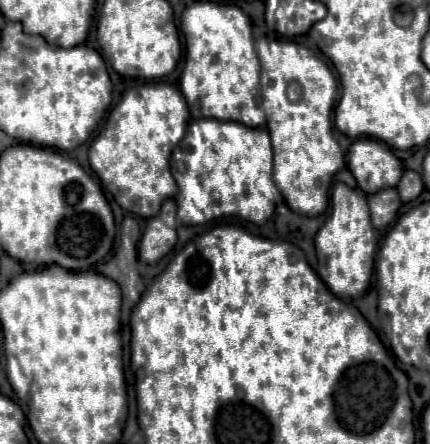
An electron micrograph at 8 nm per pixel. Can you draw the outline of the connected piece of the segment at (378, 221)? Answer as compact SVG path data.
M386 188L382 192L376 192L368 196L368 206L370 206L370 216L374 228L384 228L396 220L398 208L400 208L400 198L394 188Z

